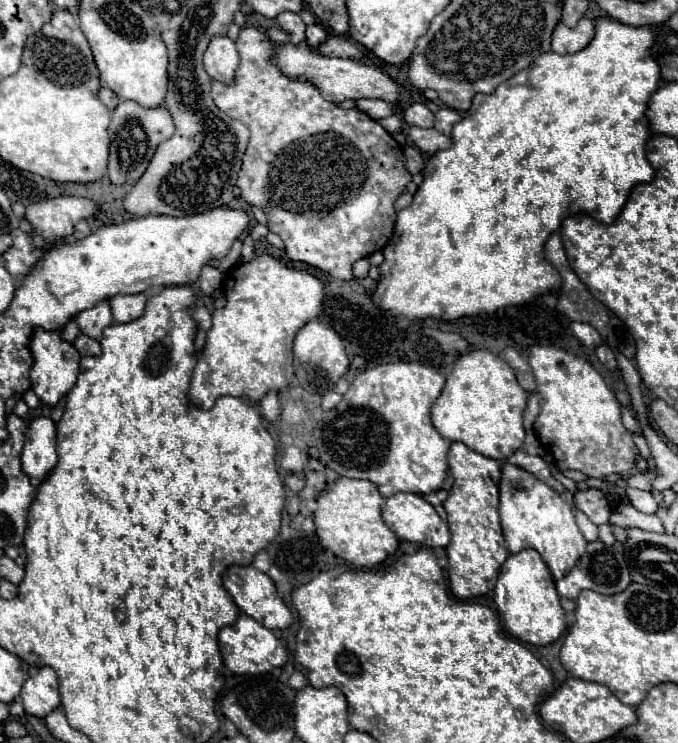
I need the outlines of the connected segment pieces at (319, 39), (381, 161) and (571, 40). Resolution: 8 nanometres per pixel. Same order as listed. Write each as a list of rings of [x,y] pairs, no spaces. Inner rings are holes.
[[[321,25],[307,27],[307,43],[311,47],[319,47],[325,41],[327,41],[327,29],[325,27],[321,27]]]
[[[243,27],[235,43],[241,59],[235,81],[233,85],[221,85],[219,81],[211,81],[211,95],[215,105],[223,113],[239,119],[251,131],[251,139],[237,177],[241,199],[265,211],[269,231],[277,233],[283,239],[287,257],[291,261],[303,261],[319,267],[333,279],[351,281],[355,277],[351,271],[353,263],[369,257],[375,251],[385,249],[391,239],[397,217],[393,203],[411,181],[411,173],[403,165],[403,149],[367,113],[359,111],[357,107],[341,109],[335,103],[325,101],[313,85],[283,77],[279,69],[271,63],[273,43],[265,33],[257,31],[255,27]],[[363,183],[365,195],[375,191],[375,197],[379,199],[379,203],[375,203],[373,229],[367,229],[369,221],[367,217],[363,217],[363,209],[359,209],[357,203],[363,197]]]
[[[581,19],[577,27],[567,27],[565,23],[557,23],[551,37],[551,51],[565,55],[565,53],[577,53],[587,47],[587,43],[595,35],[593,19]]]

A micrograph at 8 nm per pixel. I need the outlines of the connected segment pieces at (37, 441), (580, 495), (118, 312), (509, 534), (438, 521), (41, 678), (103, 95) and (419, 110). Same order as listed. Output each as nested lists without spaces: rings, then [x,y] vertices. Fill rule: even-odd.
[[[39,417],[29,423],[27,441],[21,453],[21,469],[29,477],[31,485],[39,487],[55,465],[55,425],[47,417]]]
[[[589,489],[589,491],[577,491],[575,493],[575,505],[579,511],[583,511],[595,525],[609,523],[611,515],[611,503],[609,499],[599,491],[599,489]]]
[[[143,293],[115,295],[109,299],[109,307],[111,307],[115,323],[129,323],[129,321],[141,317],[145,303],[147,303],[147,297]]]
[[[503,461],[499,481],[499,517],[507,549],[519,553],[521,549],[537,549],[555,579],[561,579],[579,557],[585,553],[587,541],[583,539],[573,509],[557,495],[555,489],[539,481],[533,473]]]
[[[395,493],[385,499],[383,521],[399,539],[437,549],[451,539],[447,523],[417,493]]]
[[[39,667],[21,689],[21,701],[25,713],[35,715],[39,719],[47,717],[53,709],[61,705],[59,689],[57,689],[57,675],[51,667]]]
[[[101,87],[101,91],[99,91],[99,99],[109,107],[109,109],[115,109],[117,107],[117,103],[119,103],[119,97],[109,89],[109,87]]]
[[[413,103],[405,113],[405,121],[417,127],[433,127],[433,113],[423,103]]]

